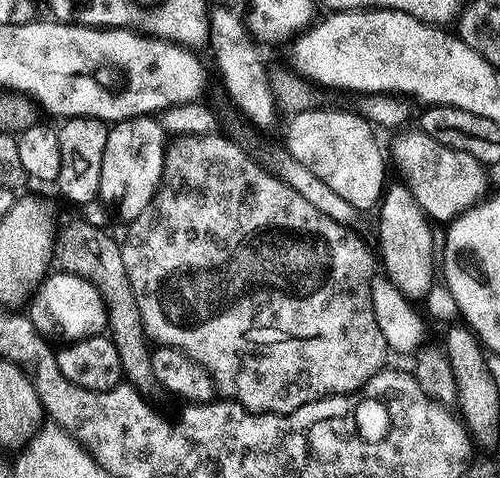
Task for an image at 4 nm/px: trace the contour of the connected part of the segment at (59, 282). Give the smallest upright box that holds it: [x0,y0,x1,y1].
[27,273,109,341]

